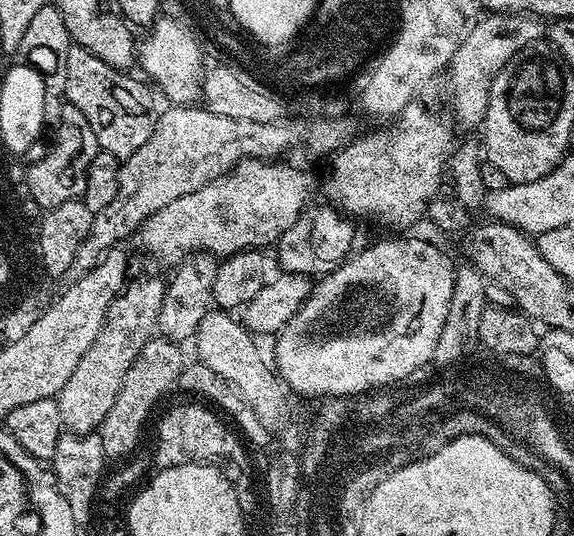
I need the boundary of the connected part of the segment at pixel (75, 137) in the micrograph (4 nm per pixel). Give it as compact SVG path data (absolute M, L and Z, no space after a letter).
M65 104L60 110L60 121L55 130L56 143L43 151L48 162L37 157L33 166L28 166L26 170L29 192L37 207L40 205L51 208L75 198L83 199L86 192L86 172L90 172L90 160L94 160L100 150L94 128L90 128L90 120L86 120L86 116L78 112L78 108Z

